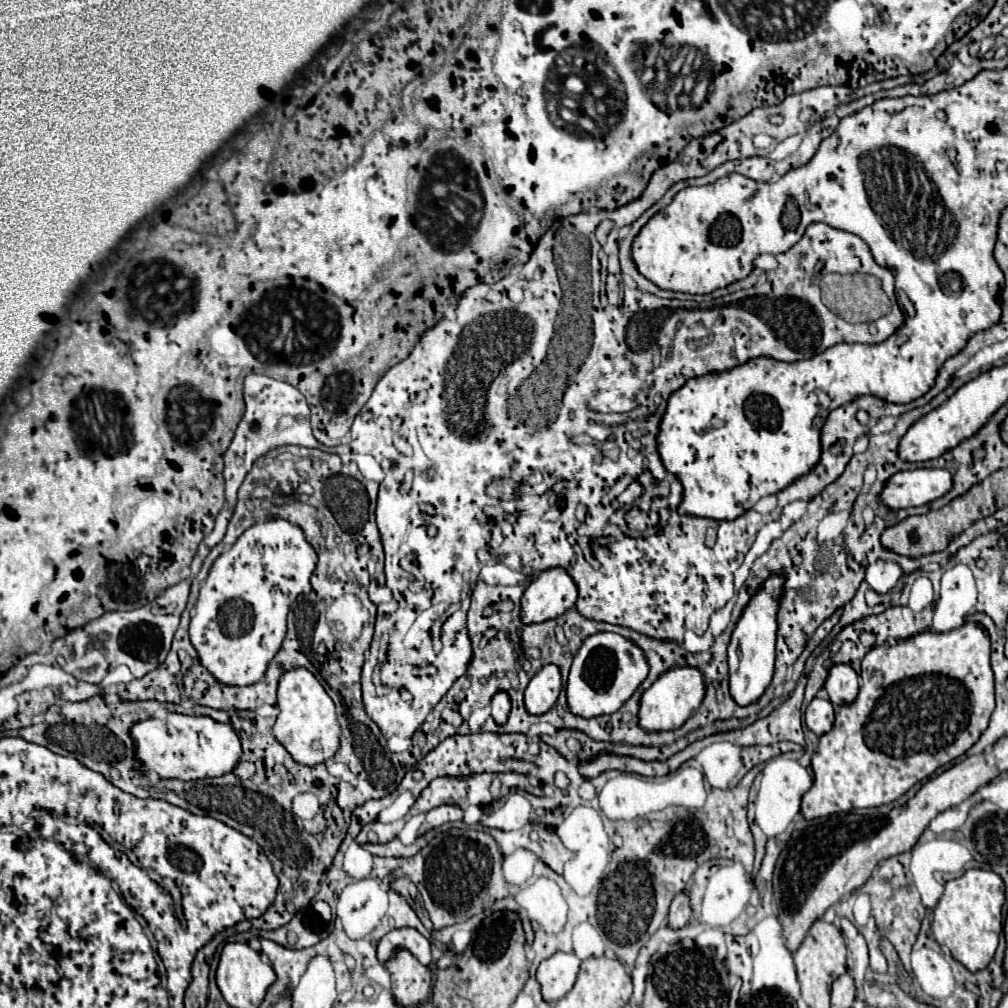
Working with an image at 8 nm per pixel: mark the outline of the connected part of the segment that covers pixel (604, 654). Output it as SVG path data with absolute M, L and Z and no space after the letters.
M595 633L587 637L581 649L575 653L573 667L567 681L567 703L575 715L597 717L615 713L645 681L649 673L649 663L639 645L633 645L631 639L625 639L619 633Z

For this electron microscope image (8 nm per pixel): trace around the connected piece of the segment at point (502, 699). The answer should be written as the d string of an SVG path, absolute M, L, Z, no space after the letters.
M501 691L501 693L495 693L493 699L491 699L491 709L493 709L493 717L497 723L505 723L507 721L507 715L511 711L511 701L509 701L509 693L507 691Z

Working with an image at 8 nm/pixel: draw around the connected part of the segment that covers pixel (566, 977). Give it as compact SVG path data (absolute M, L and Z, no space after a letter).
M557 951L549 959L541 961L537 969L537 981L541 983L541 993L549 1003L561 999L577 981L581 959L575 953Z

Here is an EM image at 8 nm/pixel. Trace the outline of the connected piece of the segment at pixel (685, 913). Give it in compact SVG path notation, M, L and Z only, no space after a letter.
M679 893L669 909L669 927L679 929L685 927L691 921L691 903L689 903L689 895L687 893Z

